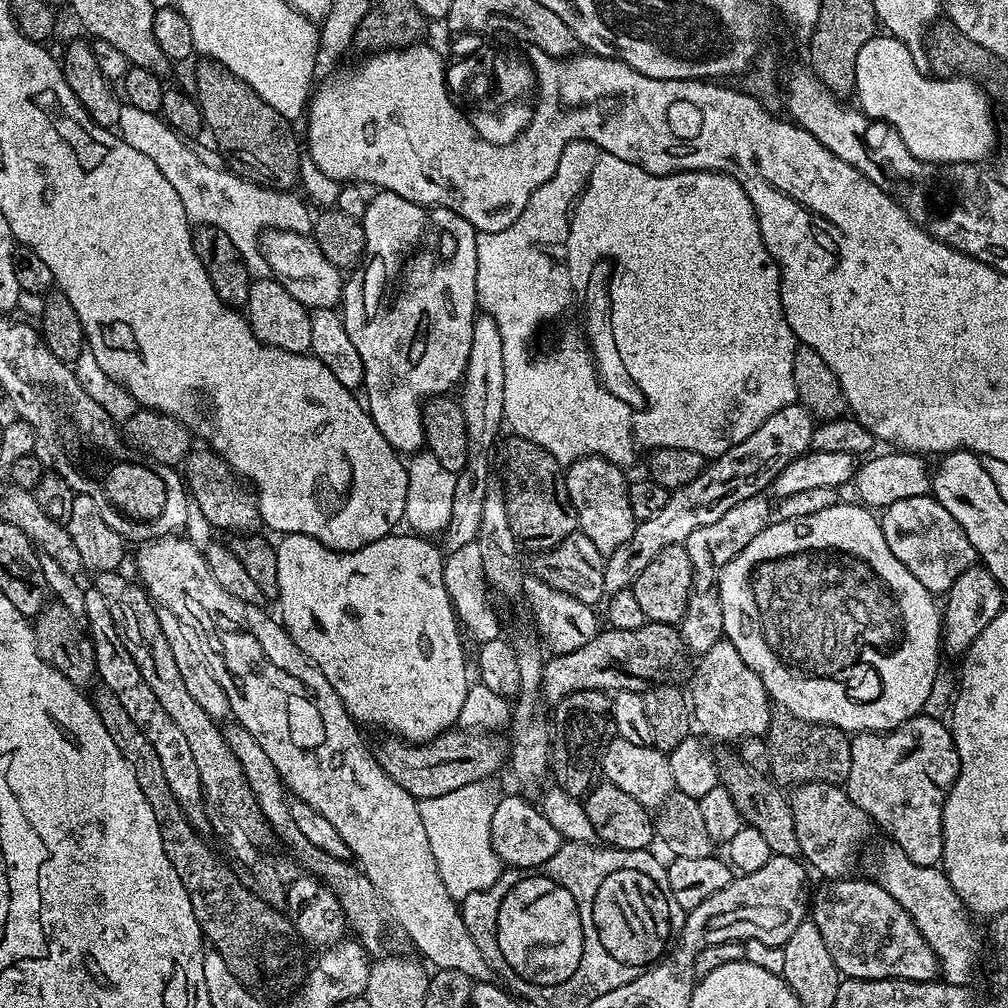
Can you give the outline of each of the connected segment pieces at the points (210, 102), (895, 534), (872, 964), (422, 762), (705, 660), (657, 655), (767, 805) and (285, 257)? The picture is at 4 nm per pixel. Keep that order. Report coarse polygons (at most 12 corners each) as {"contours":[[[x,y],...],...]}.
{"contours":[[[215,60],[196,92],[224,154],[261,164],[284,190],[300,178],[293,125]],[[929,494],[879,517],[886,546],[933,594],[976,552]],[[828,878],[810,923],[841,977],[940,976],[875,879]],[[492,730],[409,742],[378,766],[418,802],[487,781],[510,756]],[[731,642],[701,655],[688,685],[710,737],[763,737],[772,702]],[[671,624],[611,626],[553,655],[540,691],[609,694],[672,678],[688,664]],[[735,751],[719,753],[719,785],[773,855],[800,853],[791,801]],[[268,230],[261,254],[309,310],[341,303],[342,272],[311,235]]]}

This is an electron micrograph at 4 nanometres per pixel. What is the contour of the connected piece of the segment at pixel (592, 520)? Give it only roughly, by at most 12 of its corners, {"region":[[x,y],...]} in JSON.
{"region":[[583,456],[564,473],[576,522],[605,554],[638,523],[625,469]]}

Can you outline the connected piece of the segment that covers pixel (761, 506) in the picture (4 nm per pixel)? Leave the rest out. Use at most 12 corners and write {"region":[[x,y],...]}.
{"region":[[764,494],[684,540],[697,593],[768,527]]}

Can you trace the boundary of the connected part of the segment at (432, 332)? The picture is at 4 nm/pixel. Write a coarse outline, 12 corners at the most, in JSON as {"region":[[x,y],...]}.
{"region":[[383,190],[362,219],[388,303],[362,396],[394,451],[464,379],[476,229]]}

